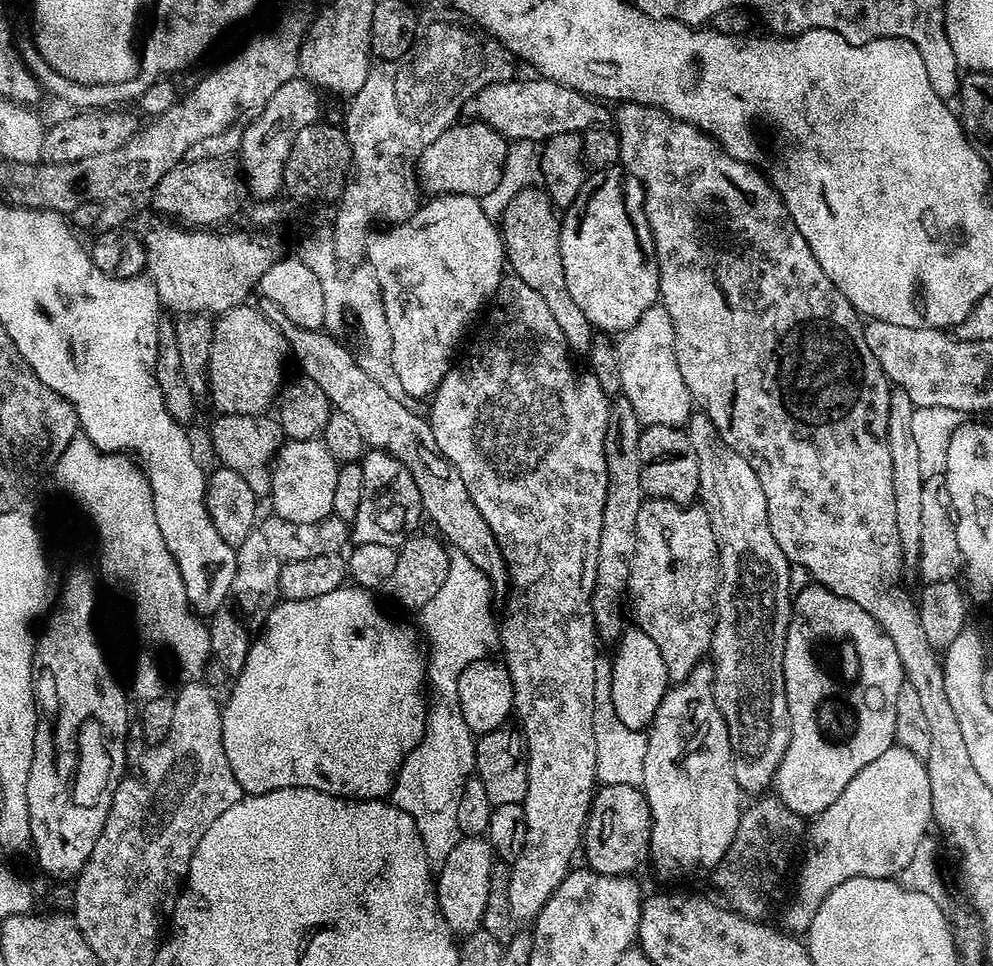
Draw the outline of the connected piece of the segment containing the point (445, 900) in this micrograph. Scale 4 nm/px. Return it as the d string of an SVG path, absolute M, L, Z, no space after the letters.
M465 835L457 839L445 852L448 853L444 856L440 876L438 872L434 880L436 907L440 909L440 917L444 919L444 925L449 932L467 934L479 929L484 918L490 890L490 874L494 863L492 845L479 835Z

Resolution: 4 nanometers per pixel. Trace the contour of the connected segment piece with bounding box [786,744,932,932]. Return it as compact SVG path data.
M893 745L892 747L886 750L885 754L882 754L881 757L876 758L873 762L866 767L863 767L862 770L858 772L850 780L847 784L846 789L826 808L826 810L819 813L817 817L815 817L811 821L811 828L808 832L806 832L807 838L804 842L804 847L806 846L806 850L804 852L804 858L802 860L802 864L800 866L800 872L798 874L798 886L796 888L796 898L794 902L791 904L787 914L786 914L786 922L791 927L789 928L794 932L804 932L807 931L810 922L819 908L821 902L832 889L836 888L836 886L840 885L841 882L846 881L848 879L852 879L854 877L874 877L874 878L887 878L891 879L896 875L899 875L913 860L913 856L916 852L916 848L918 844L925 839L927 835L927 828L929 824L929 828L932 822L932 795L930 794L930 780L928 774L928 768L925 764L925 761L912 753L910 753L905 748L901 748L900 745Z

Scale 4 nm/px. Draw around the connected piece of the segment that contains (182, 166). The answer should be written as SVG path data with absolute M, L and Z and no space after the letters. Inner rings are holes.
M188 160L177 164L174 170L152 189L150 199L161 217L177 216L177 221L188 226L220 226L240 208L246 197L246 184L235 163L223 160Z

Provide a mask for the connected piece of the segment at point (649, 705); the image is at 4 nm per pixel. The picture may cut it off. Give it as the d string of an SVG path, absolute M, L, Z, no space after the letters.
M635 626L625 631L615 648L616 657L612 660L612 681L608 684L608 692L612 695L612 712L620 719L621 729L647 729L662 702L664 693L670 687L667 675L662 674L664 672L662 654L658 654L658 646L654 646L654 638L650 638L642 629Z

